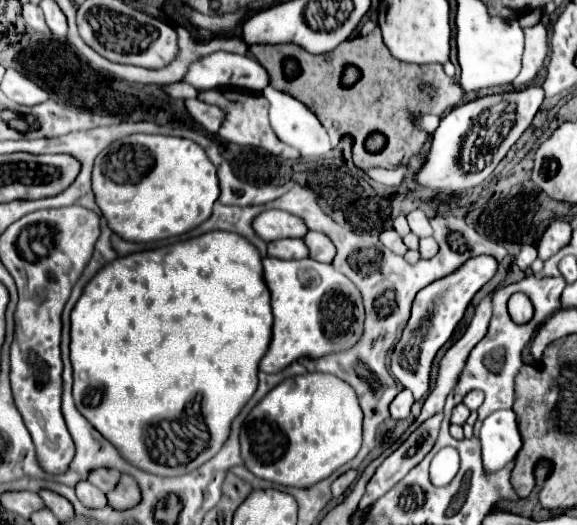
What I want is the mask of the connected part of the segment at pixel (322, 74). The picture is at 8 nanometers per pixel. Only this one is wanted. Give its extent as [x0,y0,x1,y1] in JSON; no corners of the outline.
[250,27,462,169]

